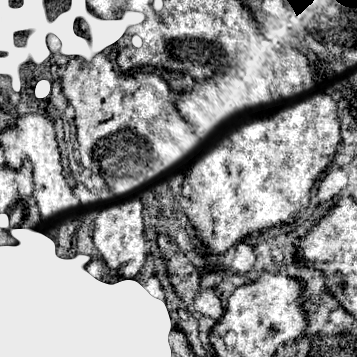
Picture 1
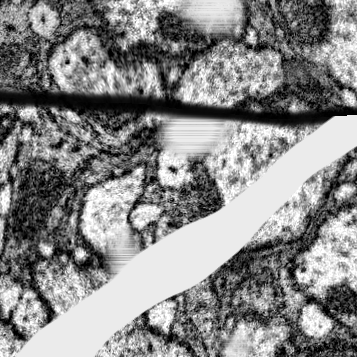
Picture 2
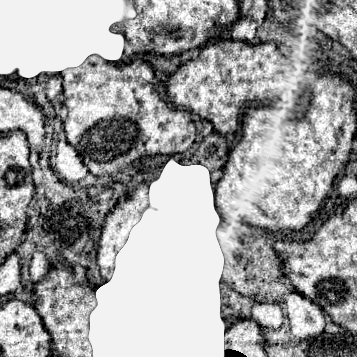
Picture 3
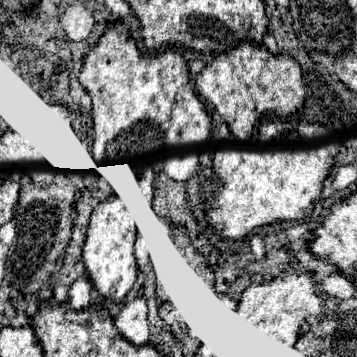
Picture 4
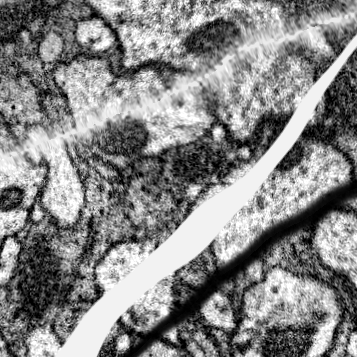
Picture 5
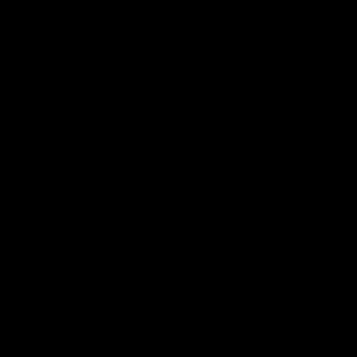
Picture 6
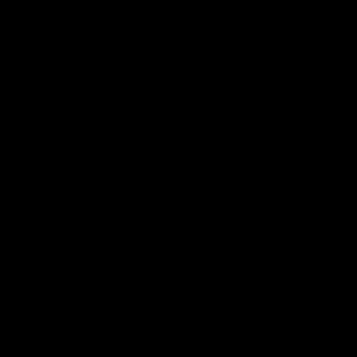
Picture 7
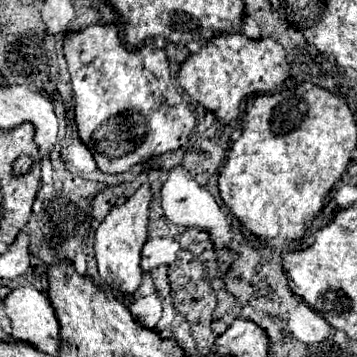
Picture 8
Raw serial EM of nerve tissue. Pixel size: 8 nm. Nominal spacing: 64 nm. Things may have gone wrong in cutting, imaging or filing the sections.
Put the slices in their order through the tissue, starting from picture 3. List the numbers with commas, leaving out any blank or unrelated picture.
3, 8, 2, 4, 1, 5

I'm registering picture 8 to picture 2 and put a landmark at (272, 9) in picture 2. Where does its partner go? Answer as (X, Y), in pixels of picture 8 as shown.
(274, 2)

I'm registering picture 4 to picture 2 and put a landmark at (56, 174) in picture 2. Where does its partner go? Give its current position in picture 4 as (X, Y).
(59, 204)

